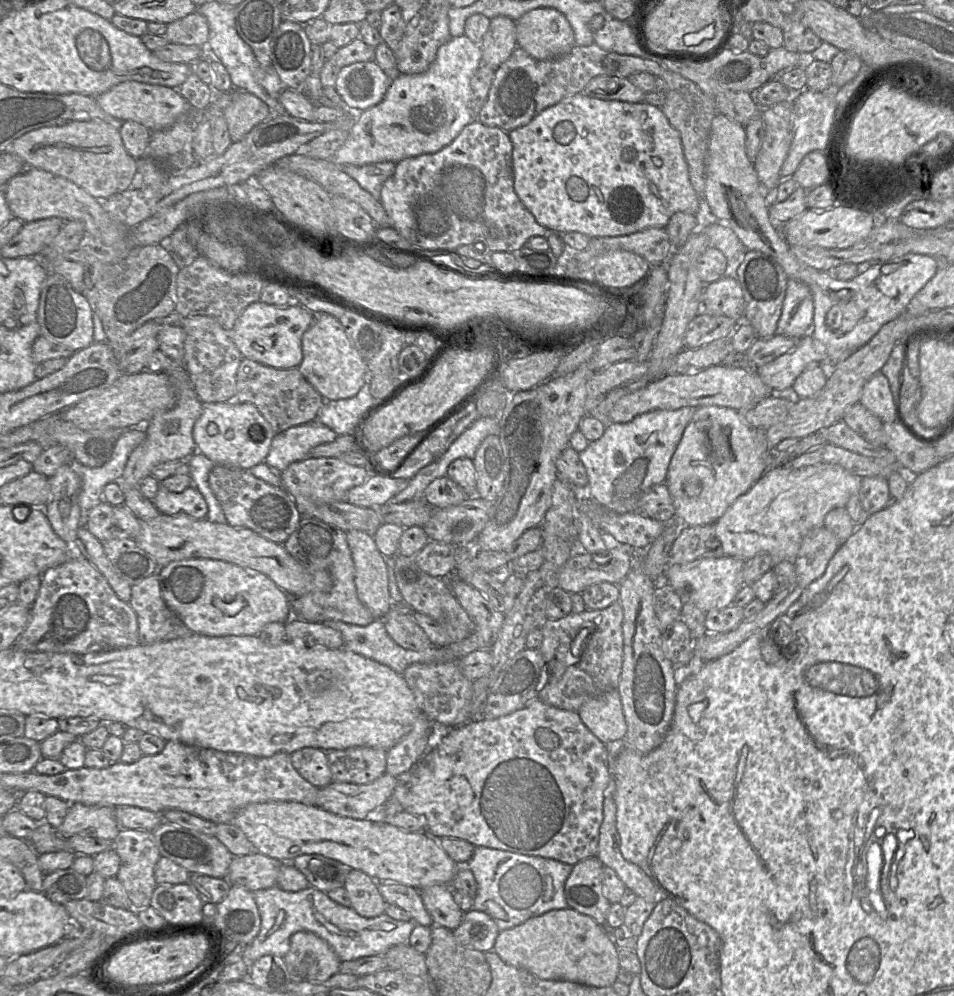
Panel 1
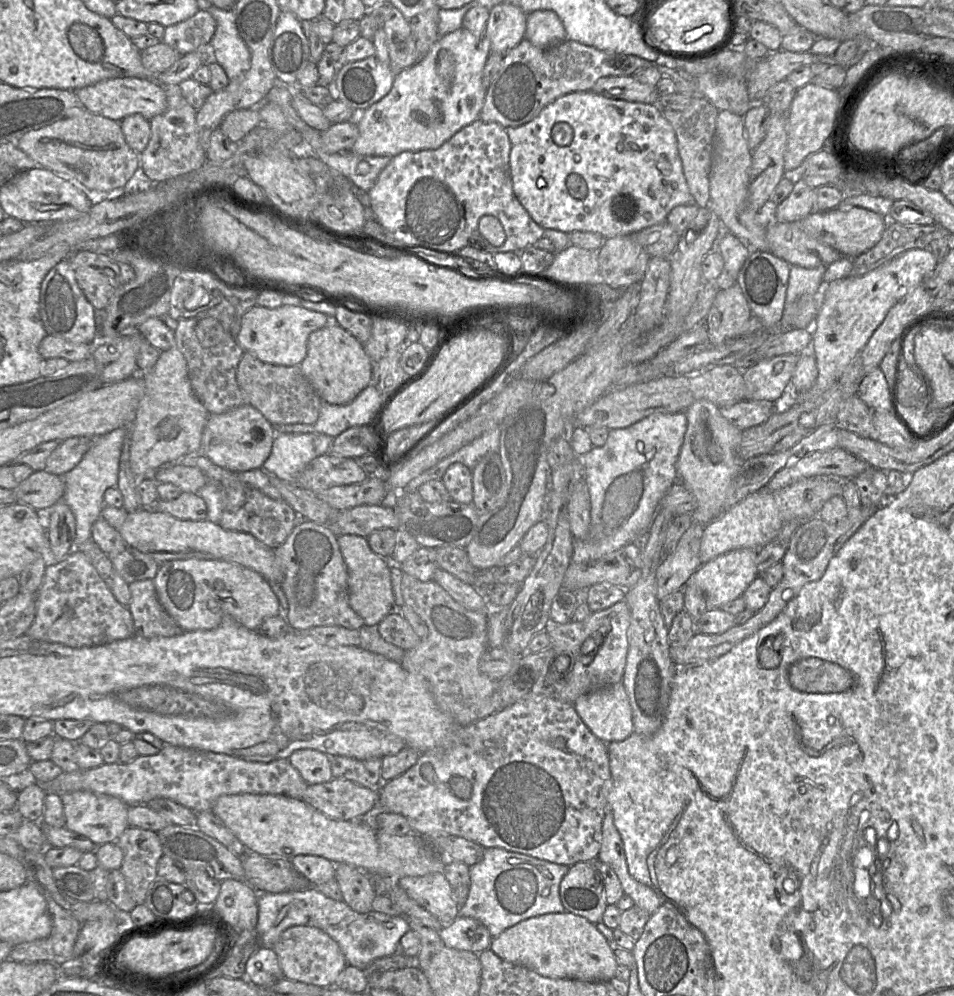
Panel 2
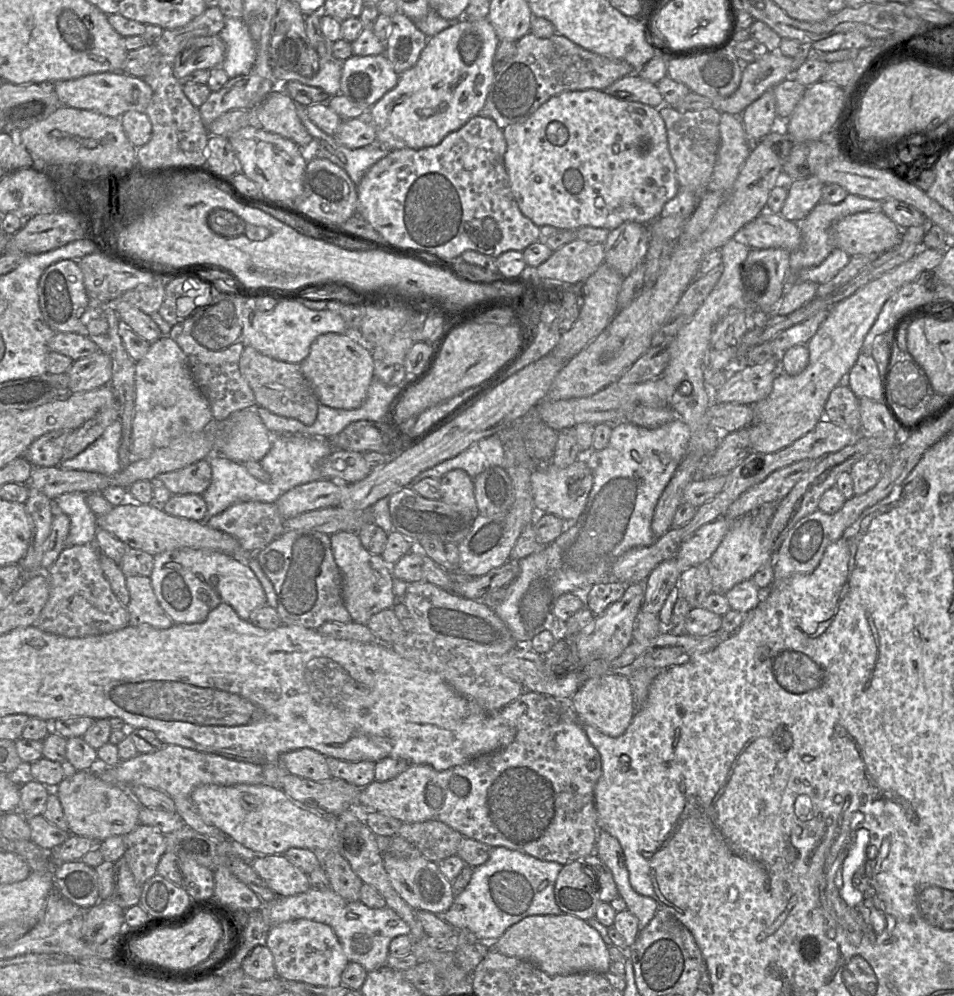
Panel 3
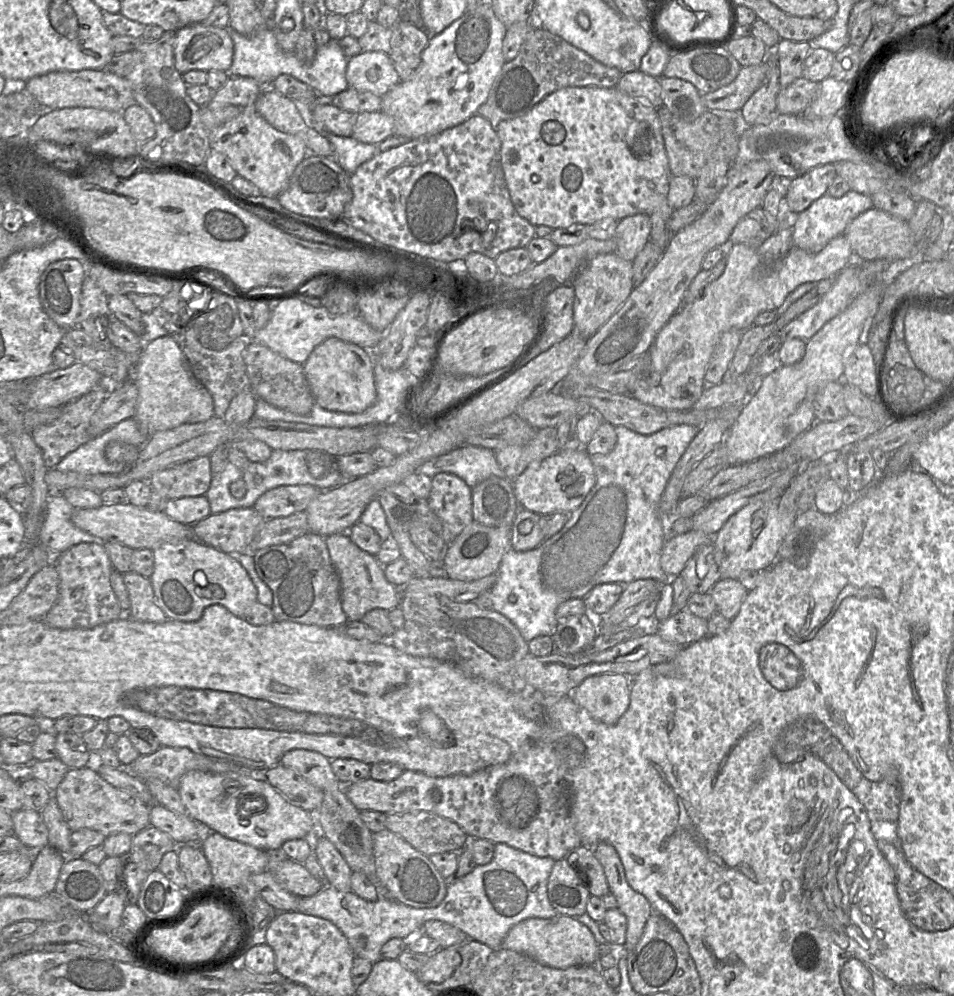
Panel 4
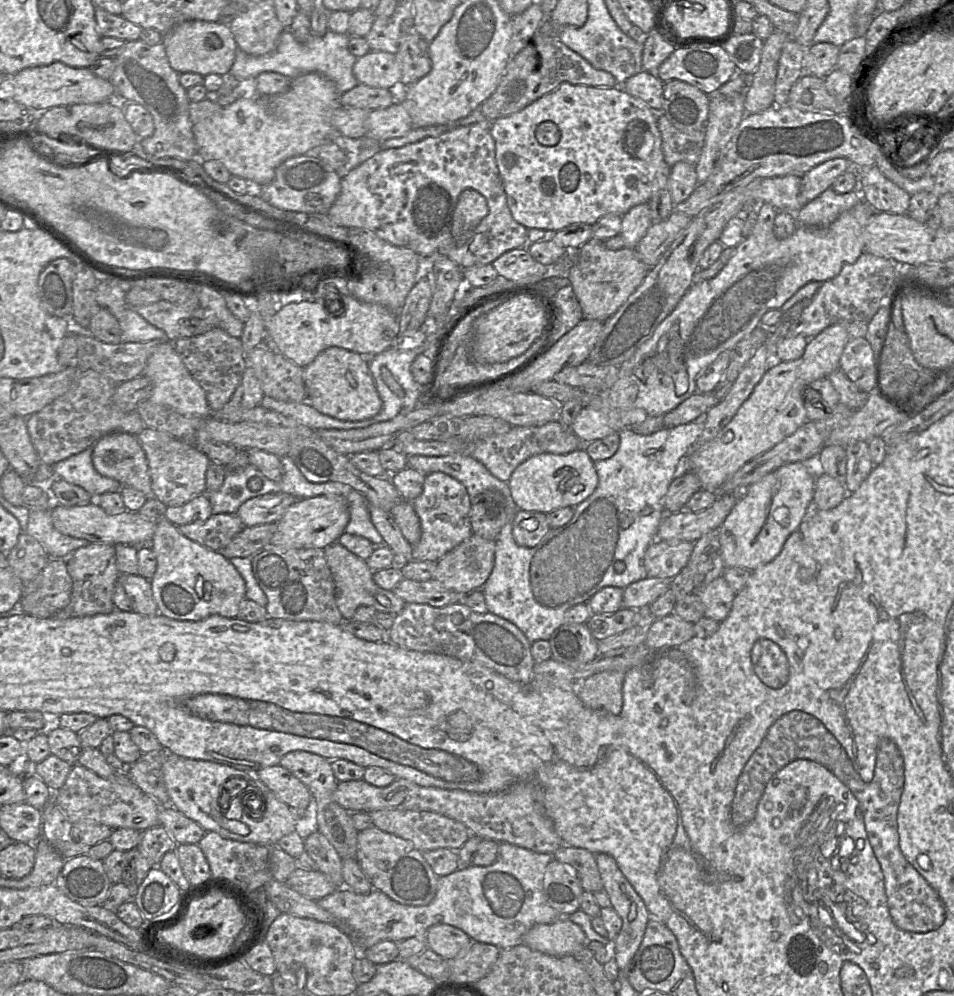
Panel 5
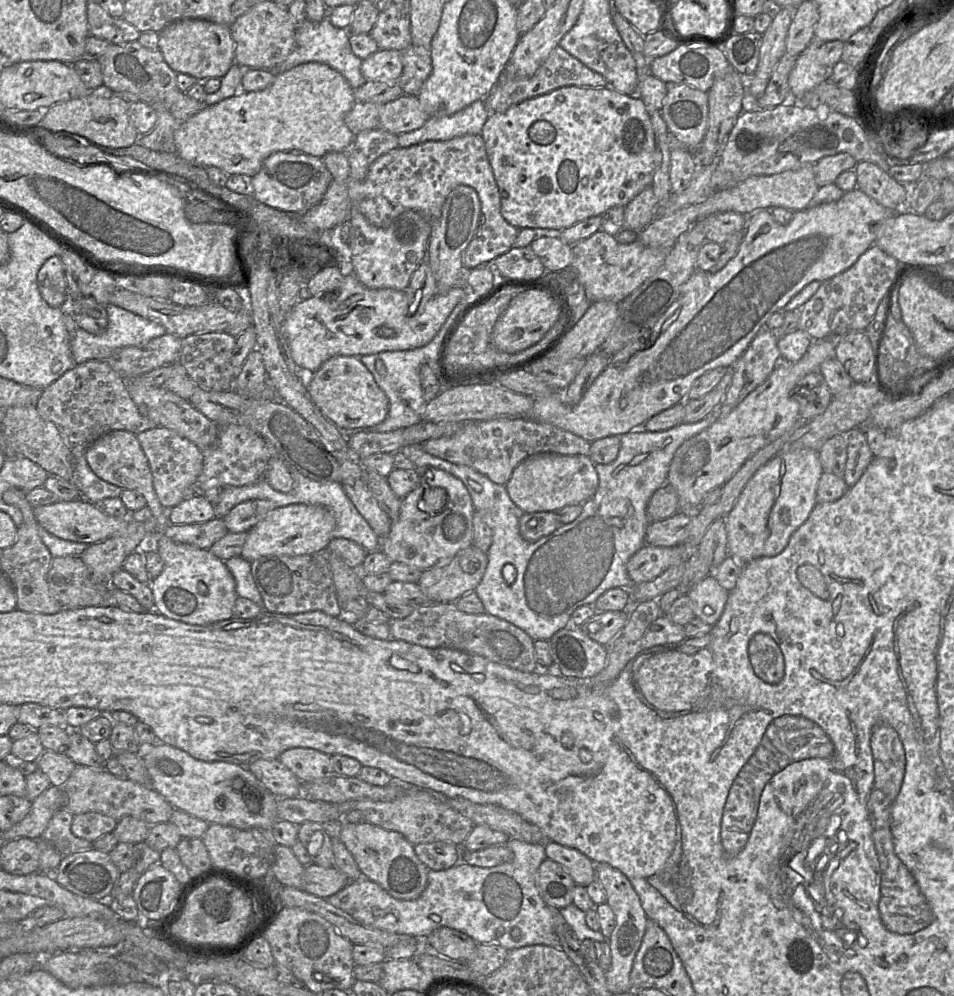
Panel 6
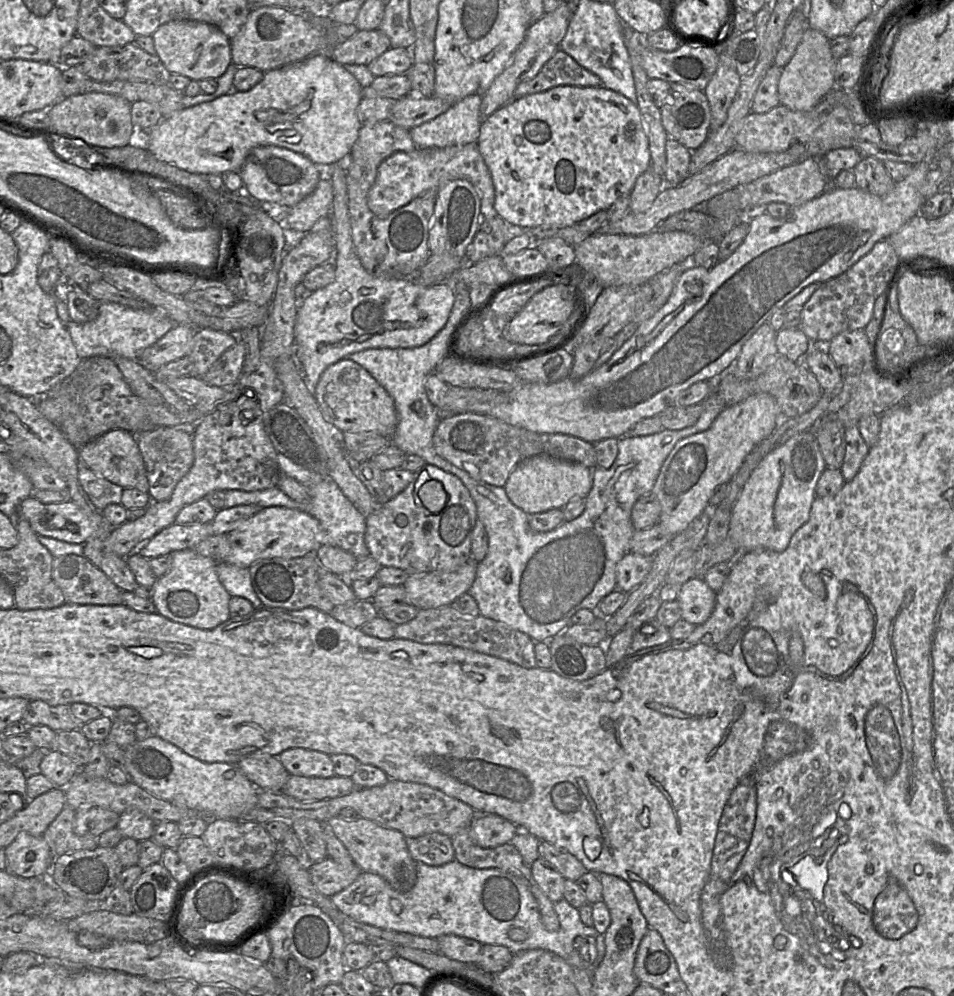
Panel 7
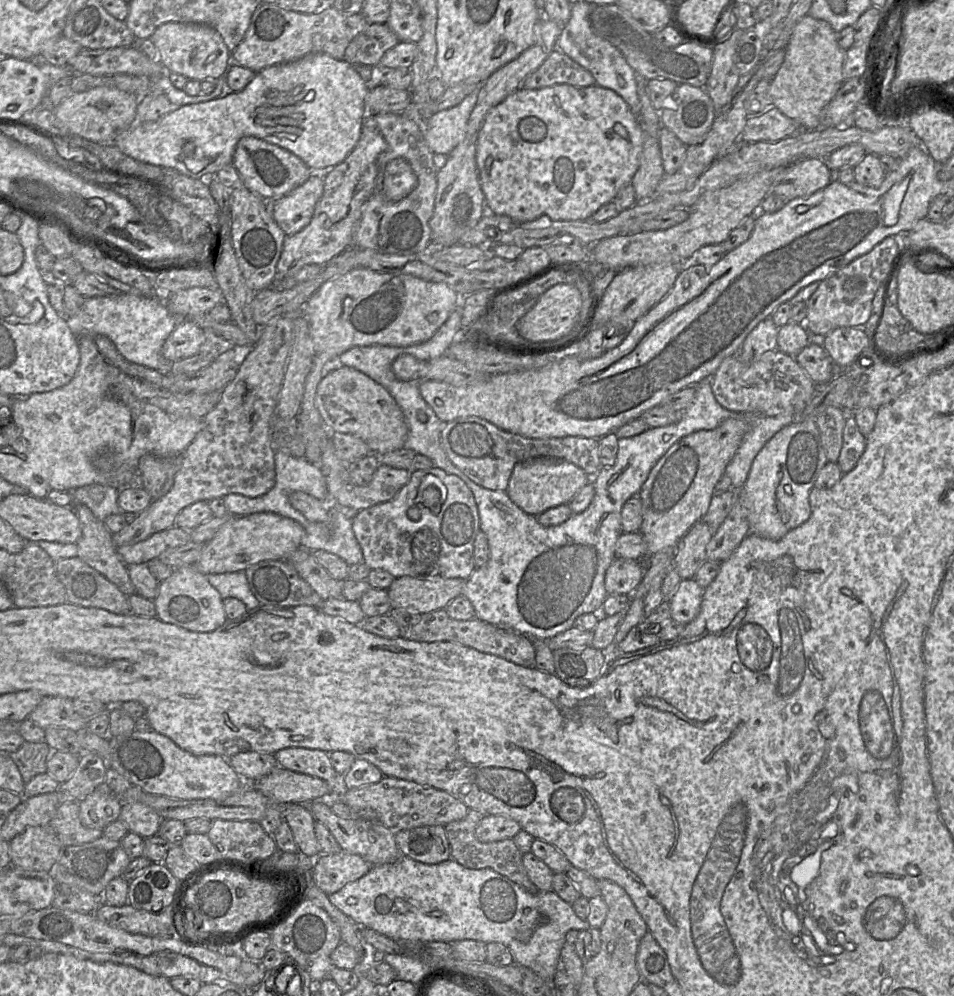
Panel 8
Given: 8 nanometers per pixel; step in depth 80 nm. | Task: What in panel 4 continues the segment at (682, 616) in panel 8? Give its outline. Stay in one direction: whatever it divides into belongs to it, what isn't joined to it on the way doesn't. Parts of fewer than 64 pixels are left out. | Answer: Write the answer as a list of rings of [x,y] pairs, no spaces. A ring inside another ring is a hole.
[[[721,578],[711,588],[709,593],[713,597],[717,613],[733,620],[748,594],[748,590],[738,579]]]

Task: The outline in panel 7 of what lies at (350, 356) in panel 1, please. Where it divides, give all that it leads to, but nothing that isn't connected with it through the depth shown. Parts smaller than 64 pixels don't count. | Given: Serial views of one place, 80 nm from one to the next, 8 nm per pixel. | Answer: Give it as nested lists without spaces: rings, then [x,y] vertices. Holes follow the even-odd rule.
[[[343,358],[324,370],[313,396],[325,420],[341,431],[375,432],[392,438],[397,425],[393,398],[366,369],[349,358]]]

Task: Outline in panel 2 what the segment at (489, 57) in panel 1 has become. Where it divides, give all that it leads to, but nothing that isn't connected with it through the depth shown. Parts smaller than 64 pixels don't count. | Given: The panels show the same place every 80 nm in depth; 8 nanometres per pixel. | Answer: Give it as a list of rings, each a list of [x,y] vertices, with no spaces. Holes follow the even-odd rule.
[[[500,3],[490,10],[484,37],[490,43],[491,53],[506,54],[525,38],[527,14],[521,8],[510,4]]]

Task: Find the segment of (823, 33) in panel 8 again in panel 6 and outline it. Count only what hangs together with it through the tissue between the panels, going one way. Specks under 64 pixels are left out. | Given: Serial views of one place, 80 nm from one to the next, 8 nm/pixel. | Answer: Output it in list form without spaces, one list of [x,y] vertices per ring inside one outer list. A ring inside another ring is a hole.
[[[814,39],[807,46],[807,48],[797,57],[796,64],[790,73],[788,80],[792,98],[802,97],[806,92],[812,90],[825,80],[829,79],[830,68],[827,68],[826,66],[821,64],[818,60],[818,51],[820,49],[820,43],[826,43],[826,42],[818,42]]]

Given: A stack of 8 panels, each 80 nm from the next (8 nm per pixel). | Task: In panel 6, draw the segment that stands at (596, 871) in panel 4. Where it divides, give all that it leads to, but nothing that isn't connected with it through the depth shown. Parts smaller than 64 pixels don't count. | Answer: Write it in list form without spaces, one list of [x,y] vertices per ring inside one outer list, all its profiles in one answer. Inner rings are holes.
[[[553,841],[545,843],[544,849],[546,857],[559,863],[575,884],[586,887],[596,878],[595,864],[579,850]]]

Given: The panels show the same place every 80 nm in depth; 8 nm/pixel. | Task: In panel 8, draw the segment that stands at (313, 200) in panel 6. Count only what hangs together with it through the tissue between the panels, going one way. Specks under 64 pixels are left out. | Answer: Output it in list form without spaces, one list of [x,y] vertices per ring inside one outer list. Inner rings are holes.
[[[245,136],[238,141],[232,164],[246,188],[259,197],[273,200],[287,195],[312,175],[312,170],[298,156],[254,136]]]

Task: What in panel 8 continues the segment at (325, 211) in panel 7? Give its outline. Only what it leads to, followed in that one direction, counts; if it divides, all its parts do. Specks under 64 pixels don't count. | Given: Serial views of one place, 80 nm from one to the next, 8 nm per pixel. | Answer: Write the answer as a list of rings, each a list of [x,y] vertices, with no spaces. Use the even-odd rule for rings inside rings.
[[[312,171],[303,184],[272,202],[272,216],[287,236],[298,233],[310,223],[323,191],[323,176]]]

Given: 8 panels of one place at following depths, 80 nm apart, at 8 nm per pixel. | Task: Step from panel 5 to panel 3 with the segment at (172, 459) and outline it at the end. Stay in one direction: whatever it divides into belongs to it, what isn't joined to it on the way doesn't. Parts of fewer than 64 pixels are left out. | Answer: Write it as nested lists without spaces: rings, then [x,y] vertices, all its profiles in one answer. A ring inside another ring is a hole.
[[[206,459],[182,469],[163,473],[157,476],[154,484],[165,486],[172,495],[201,495],[210,485],[212,470]]]

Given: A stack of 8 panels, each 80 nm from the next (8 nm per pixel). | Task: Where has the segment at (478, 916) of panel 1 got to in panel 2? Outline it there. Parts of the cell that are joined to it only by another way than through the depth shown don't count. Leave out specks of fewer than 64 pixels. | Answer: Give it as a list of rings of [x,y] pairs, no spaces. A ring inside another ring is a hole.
[[[458,916],[451,924],[439,930],[443,943],[457,950],[466,950],[479,954],[489,949],[492,936],[487,927],[479,920]]]

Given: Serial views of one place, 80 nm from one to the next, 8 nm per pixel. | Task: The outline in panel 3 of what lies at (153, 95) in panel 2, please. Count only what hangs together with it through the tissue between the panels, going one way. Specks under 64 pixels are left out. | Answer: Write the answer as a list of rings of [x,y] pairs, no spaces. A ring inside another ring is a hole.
[[[101,72],[77,79],[54,82],[53,89],[62,106],[121,117],[127,111],[145,112],[152,98],[151,87],[142,79],[123,72]]]

